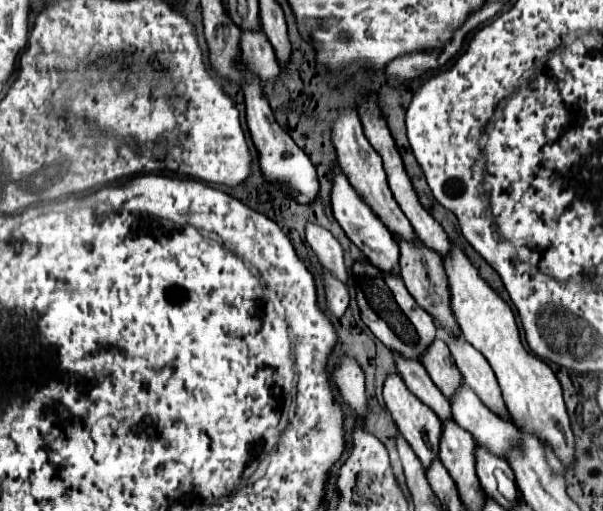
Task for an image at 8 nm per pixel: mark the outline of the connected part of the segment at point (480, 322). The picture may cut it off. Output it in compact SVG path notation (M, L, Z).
M453 245L451 255L443 257L443 265L449 277L451 307L461 333L477 351L487 357L497 375L509 413L513 413L513 417L517 417L517 421L521 421L521 425L525 425L525 429L529 429L529 433L533 433L539 441L549 441L549 445L553 445L553 453L557 453L557 457L561 457L565 463L565 469L571 469L575 463L575 437L559 379L543 359L529 353L521 345L511 307L485 281L481 281L479 271L473 269L473 263L457 245Z

